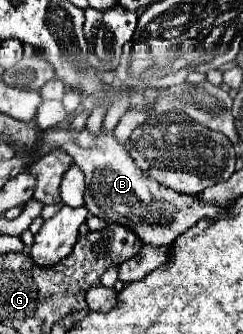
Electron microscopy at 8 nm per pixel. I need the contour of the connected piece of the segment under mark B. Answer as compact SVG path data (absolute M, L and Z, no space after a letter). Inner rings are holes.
M47 130L37 154L49 152L51 148L63 148L75 164L85 172L85 206L91 214L103 218L105 222L119 222L131 228L145 244L161 248L171 244L179 234L189 230L201 218L215 218L223 212L223 206L211 204L211 208L199 208L195 204L197 196L179 196L161 184L155 184L129 156L127 148L121 146L115 136L99 136L69 130Z

